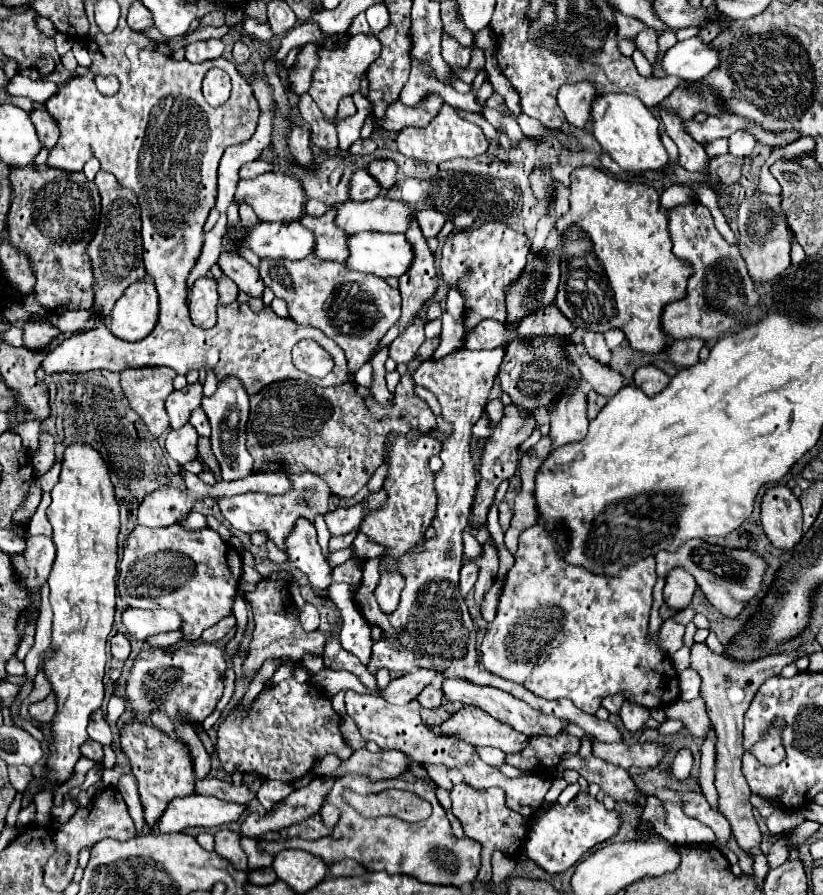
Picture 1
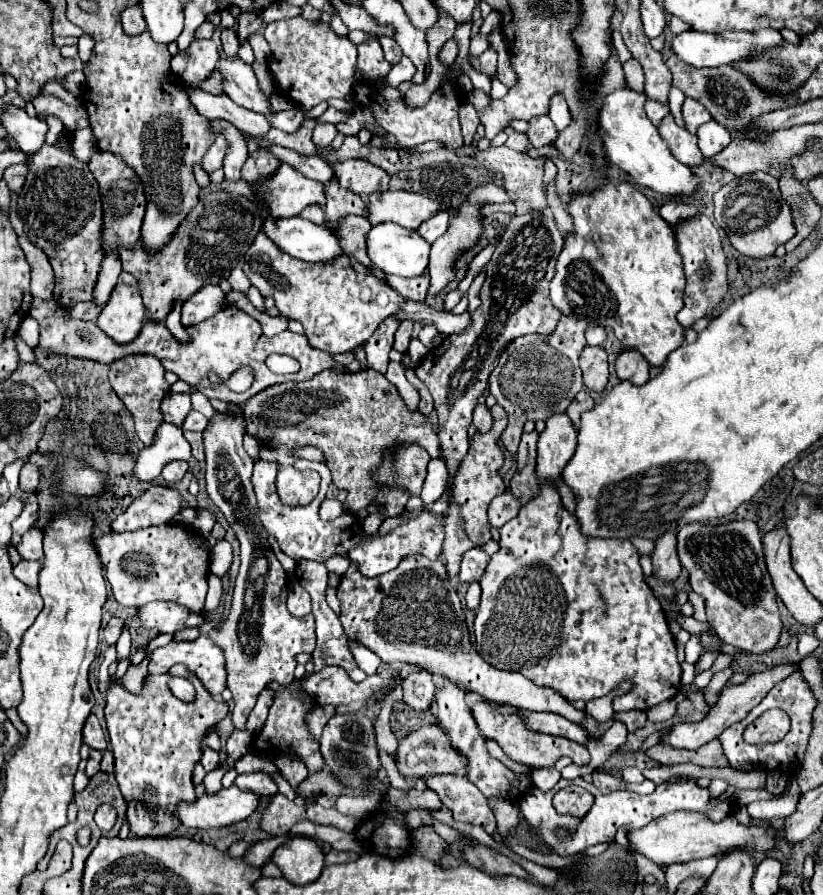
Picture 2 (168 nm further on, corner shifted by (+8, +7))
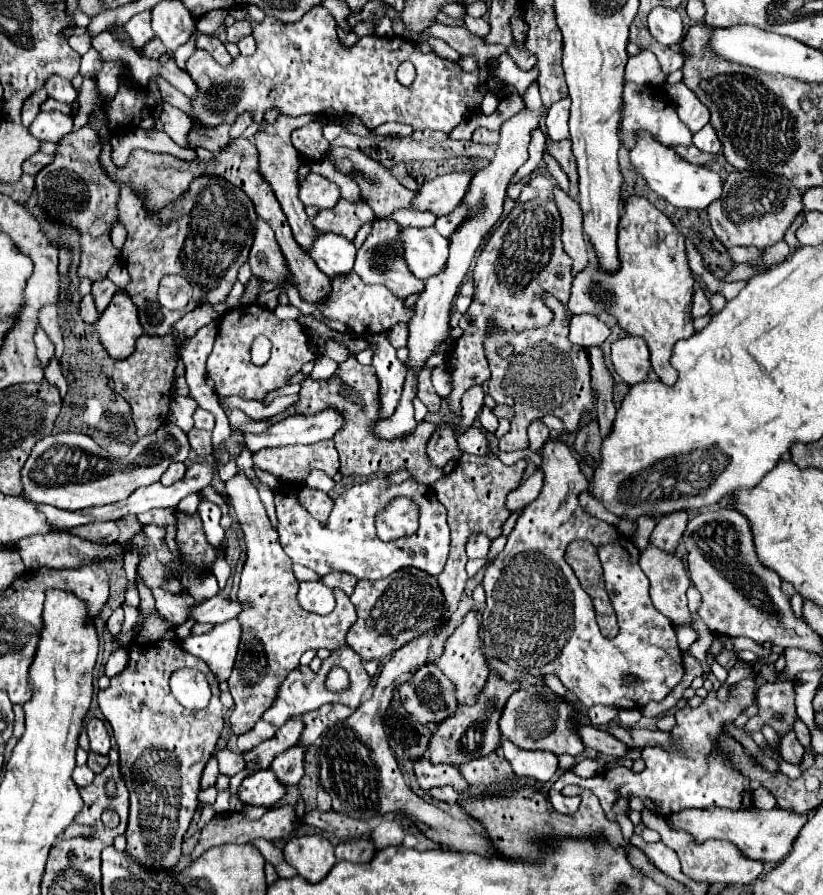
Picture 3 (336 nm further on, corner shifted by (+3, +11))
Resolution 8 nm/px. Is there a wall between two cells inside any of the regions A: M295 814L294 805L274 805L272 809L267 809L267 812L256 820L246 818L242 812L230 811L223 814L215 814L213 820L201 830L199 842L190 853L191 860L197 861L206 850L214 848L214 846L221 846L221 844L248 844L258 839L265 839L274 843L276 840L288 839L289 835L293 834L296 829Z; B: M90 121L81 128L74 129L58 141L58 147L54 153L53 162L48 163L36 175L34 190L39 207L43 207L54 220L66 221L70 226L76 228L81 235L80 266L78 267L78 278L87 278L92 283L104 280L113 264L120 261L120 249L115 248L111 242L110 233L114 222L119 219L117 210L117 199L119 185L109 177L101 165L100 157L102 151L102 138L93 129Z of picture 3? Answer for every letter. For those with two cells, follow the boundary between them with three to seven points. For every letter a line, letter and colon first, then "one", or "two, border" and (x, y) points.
A: one
B: one

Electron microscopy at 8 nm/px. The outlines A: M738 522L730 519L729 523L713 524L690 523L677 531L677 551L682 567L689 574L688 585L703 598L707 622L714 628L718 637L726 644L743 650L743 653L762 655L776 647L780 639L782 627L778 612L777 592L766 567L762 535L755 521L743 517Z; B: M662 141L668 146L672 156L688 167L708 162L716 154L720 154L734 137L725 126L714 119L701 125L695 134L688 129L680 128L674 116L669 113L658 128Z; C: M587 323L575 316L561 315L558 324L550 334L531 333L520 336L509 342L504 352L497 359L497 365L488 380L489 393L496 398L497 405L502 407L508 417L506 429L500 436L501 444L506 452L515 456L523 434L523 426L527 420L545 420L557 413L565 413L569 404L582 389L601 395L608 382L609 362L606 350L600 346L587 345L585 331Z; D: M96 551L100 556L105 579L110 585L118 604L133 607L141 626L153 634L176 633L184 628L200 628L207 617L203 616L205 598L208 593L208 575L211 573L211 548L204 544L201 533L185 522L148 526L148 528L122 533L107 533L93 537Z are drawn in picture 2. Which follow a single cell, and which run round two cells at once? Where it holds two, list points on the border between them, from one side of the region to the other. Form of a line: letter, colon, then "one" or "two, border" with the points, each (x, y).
A: one
B: two, border (695, 132), (696, 145), (708, 160)
C: two, border (586, 344), (581, 349), (578, 357), (582, 382), (585, 388)
D: two, border (138, 607), (151, 600), (166, 599), (175, 601), (195, 613), (202, 613)

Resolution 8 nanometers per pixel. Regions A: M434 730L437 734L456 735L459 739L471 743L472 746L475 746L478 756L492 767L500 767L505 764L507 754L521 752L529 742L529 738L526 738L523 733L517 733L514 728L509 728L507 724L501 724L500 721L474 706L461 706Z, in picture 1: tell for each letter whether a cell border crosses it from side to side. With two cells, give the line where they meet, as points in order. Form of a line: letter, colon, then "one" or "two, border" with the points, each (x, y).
A: two, border (475, 747), (480, 745), (497, 747), (506, 754)

